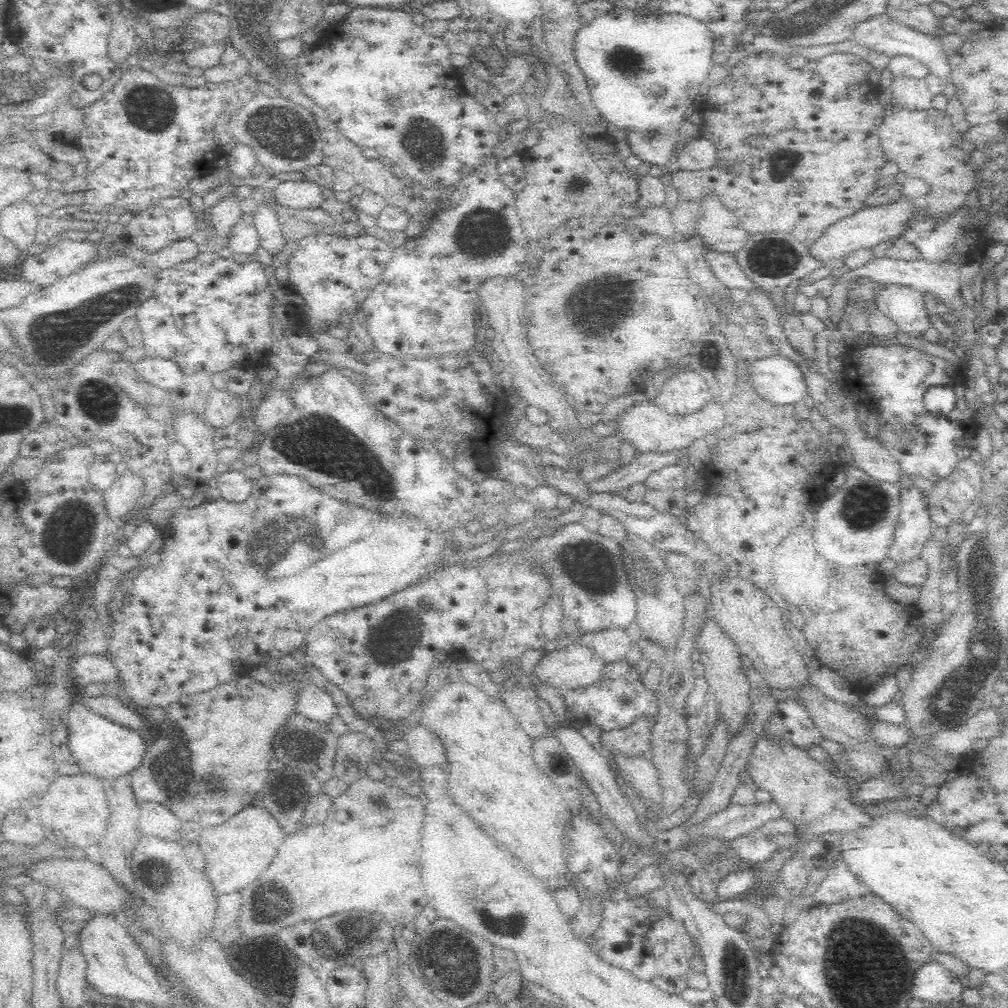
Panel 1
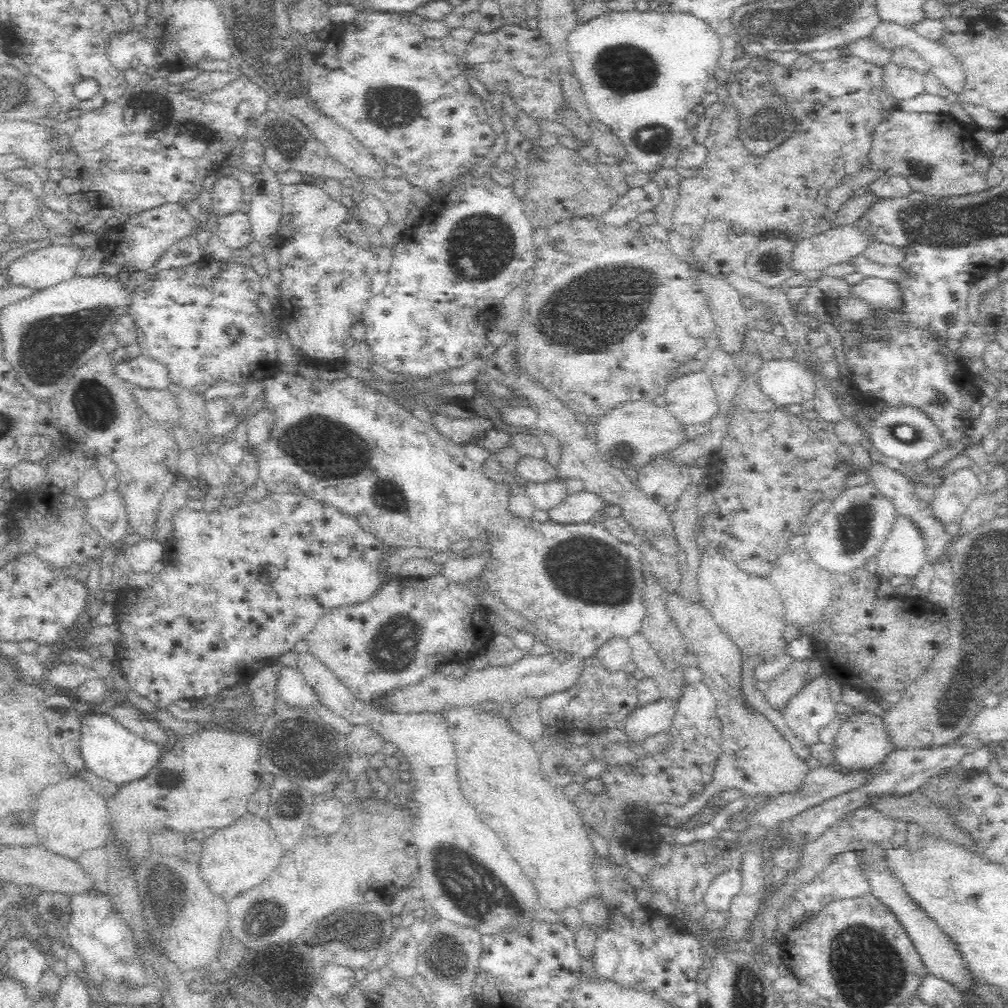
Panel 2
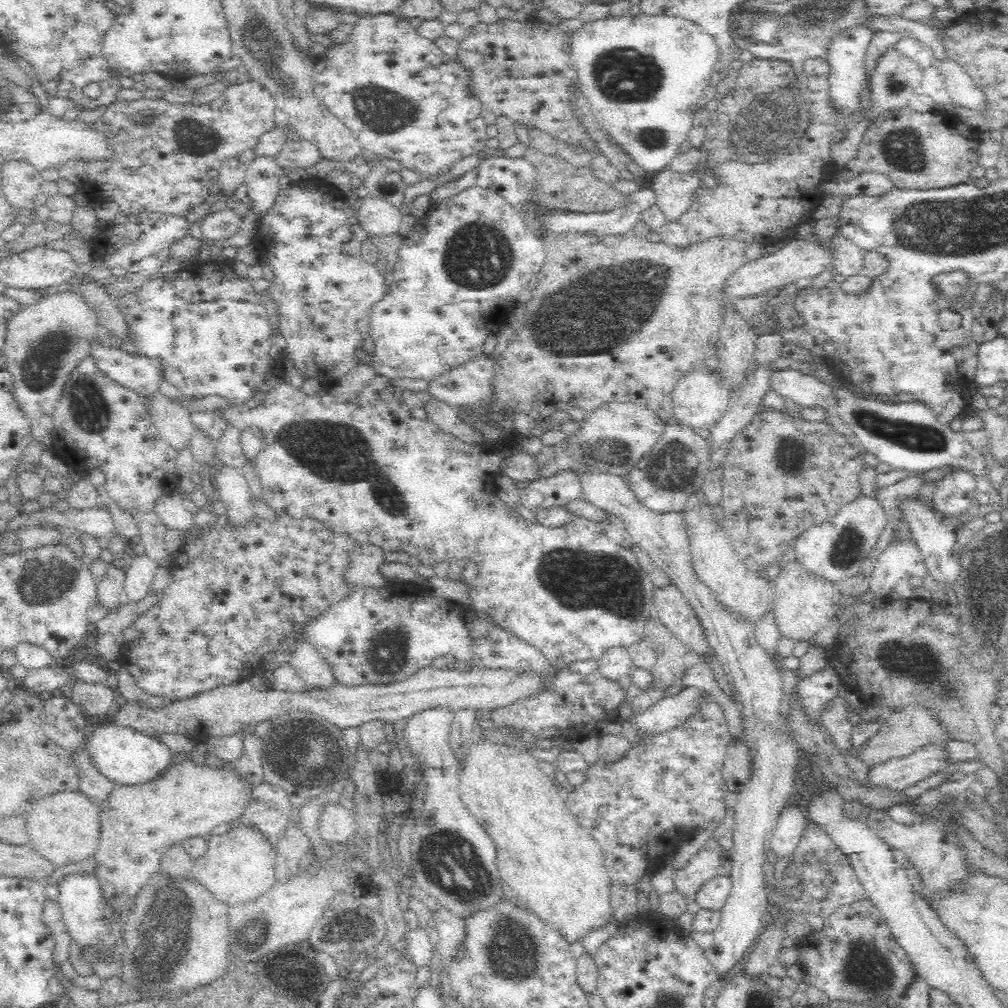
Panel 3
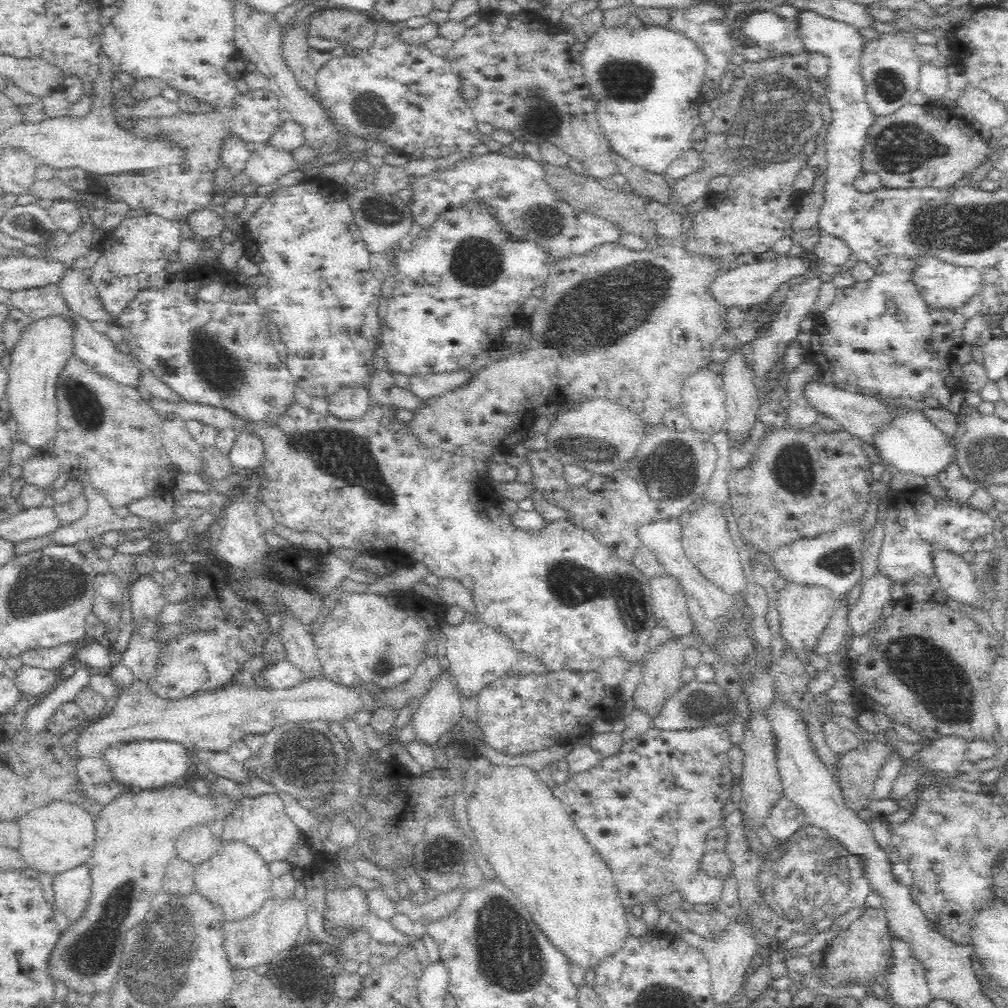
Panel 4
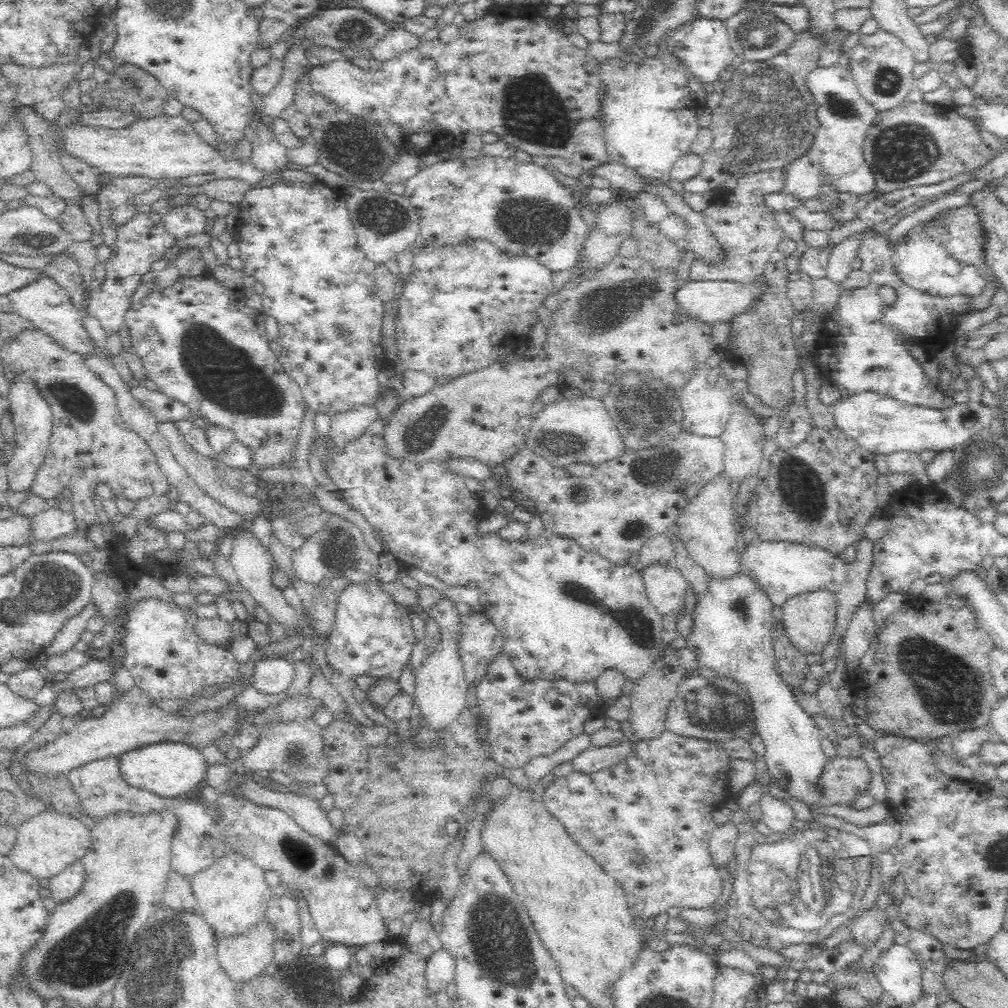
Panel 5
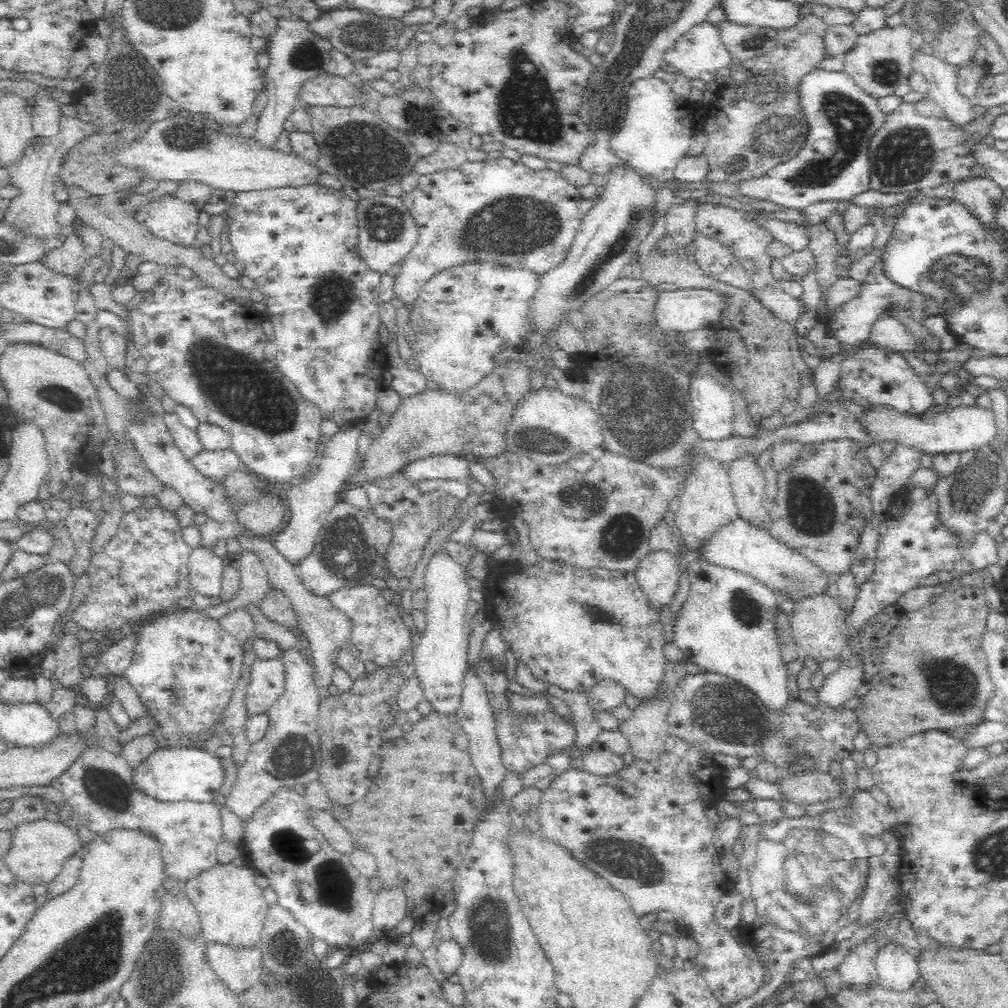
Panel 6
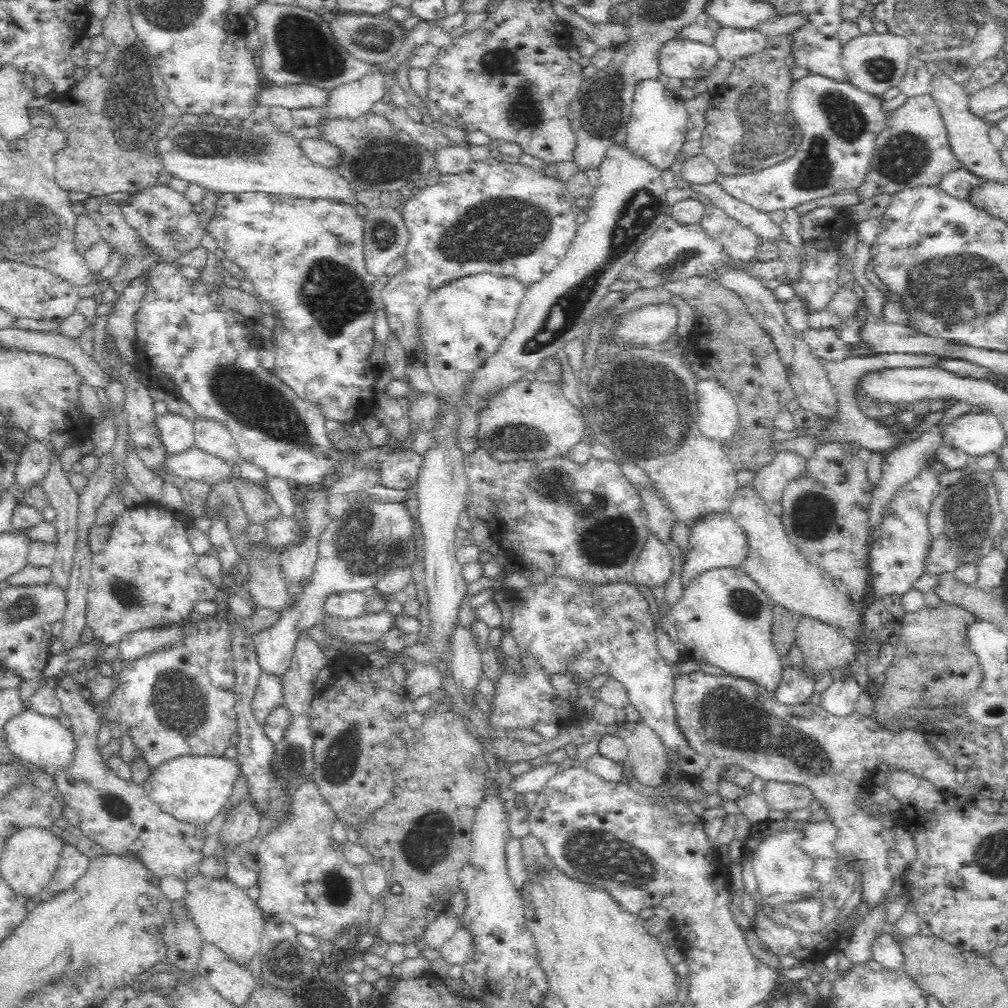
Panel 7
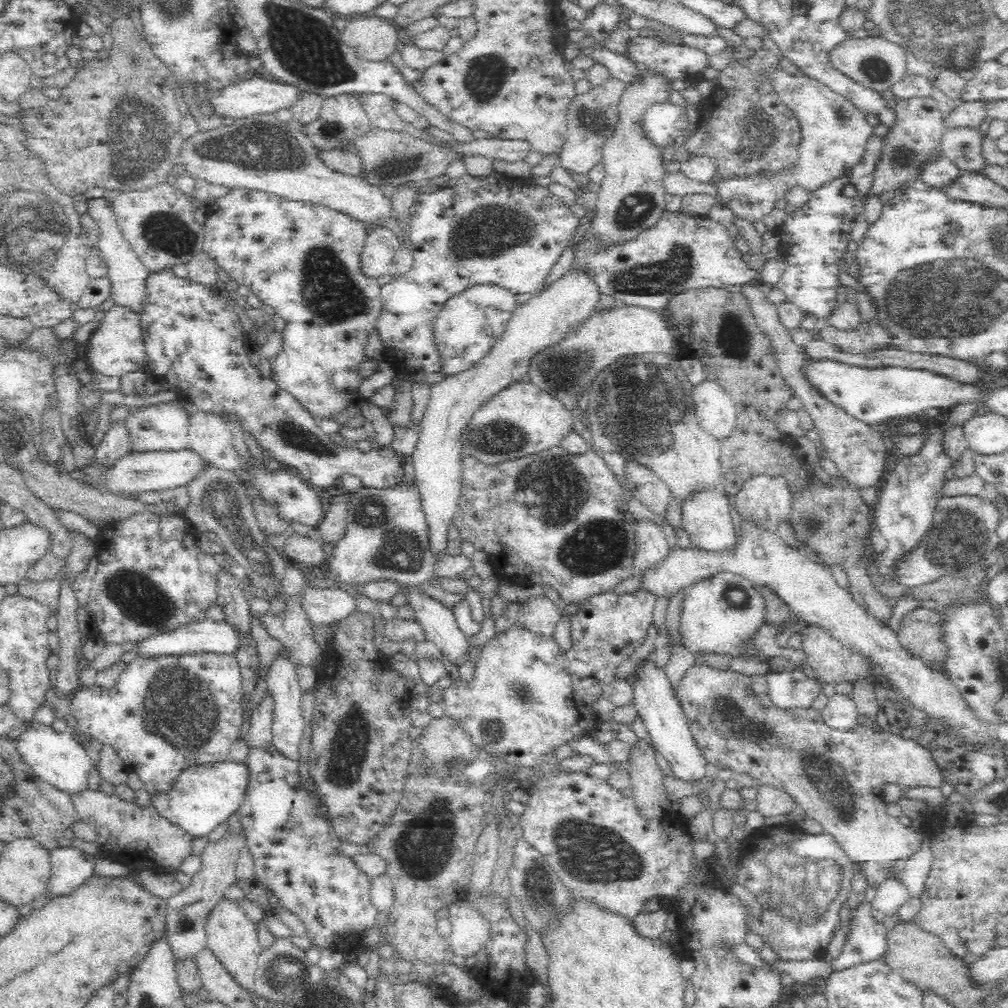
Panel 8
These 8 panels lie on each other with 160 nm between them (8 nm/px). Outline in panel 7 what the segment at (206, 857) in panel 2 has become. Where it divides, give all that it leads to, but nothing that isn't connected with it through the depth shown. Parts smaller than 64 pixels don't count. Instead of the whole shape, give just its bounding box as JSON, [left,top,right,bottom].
[184,875,267,962]

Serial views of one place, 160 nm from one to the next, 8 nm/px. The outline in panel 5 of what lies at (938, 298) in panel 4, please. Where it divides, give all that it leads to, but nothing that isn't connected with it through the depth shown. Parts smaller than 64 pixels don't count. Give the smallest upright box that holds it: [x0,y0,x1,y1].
[894,229,987,300]

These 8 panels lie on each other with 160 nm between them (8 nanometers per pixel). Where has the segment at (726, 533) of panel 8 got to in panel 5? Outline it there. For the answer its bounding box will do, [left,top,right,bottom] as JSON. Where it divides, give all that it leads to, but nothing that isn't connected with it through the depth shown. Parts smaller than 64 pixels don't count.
[741,540,854,607]

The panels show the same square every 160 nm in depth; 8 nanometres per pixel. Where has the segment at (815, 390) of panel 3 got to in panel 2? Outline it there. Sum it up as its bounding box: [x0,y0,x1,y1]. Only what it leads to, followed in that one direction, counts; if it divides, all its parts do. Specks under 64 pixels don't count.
[759,359,814,406]

